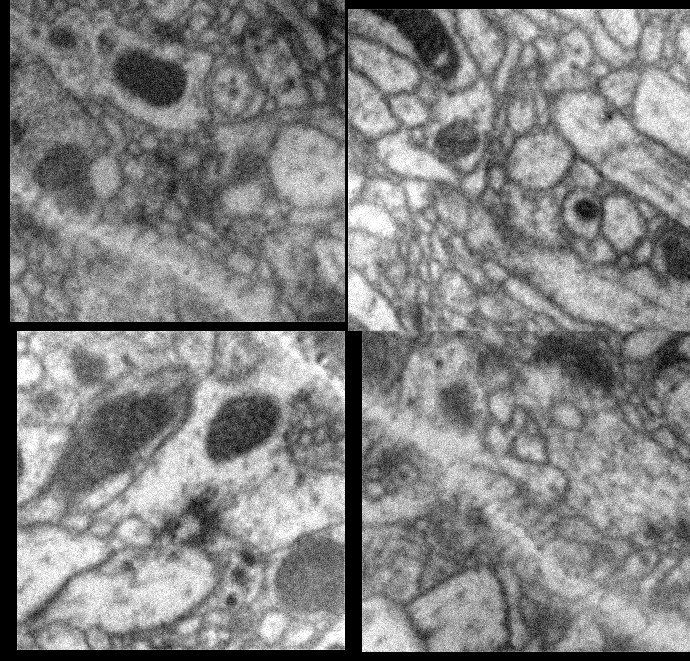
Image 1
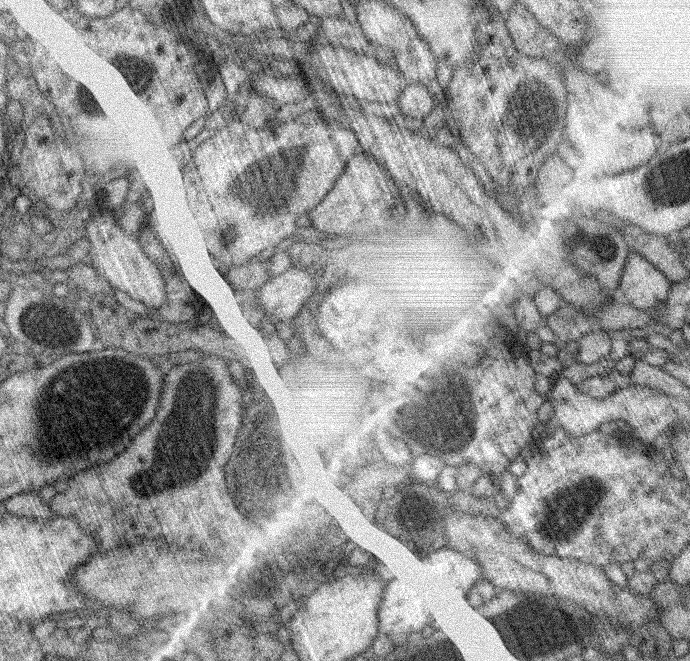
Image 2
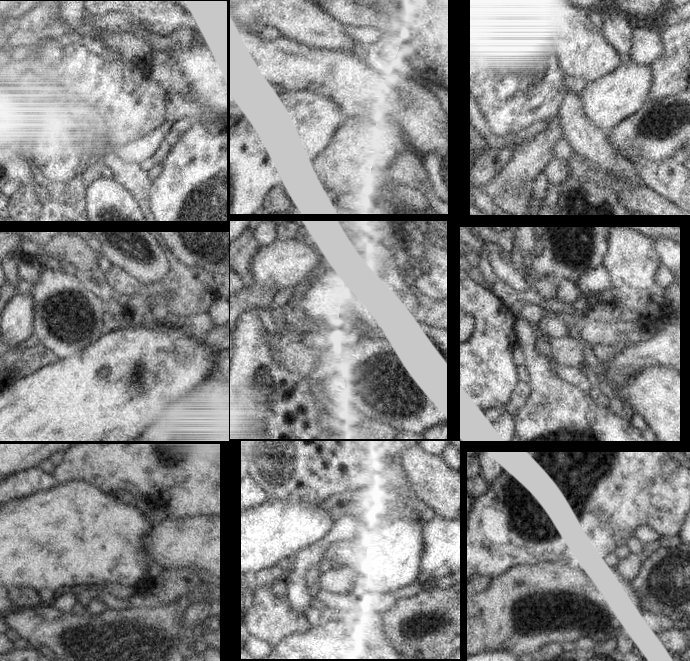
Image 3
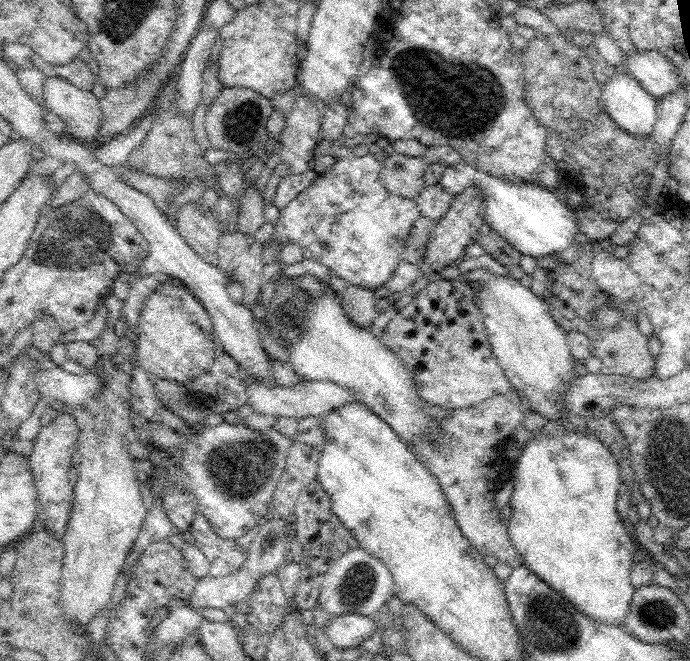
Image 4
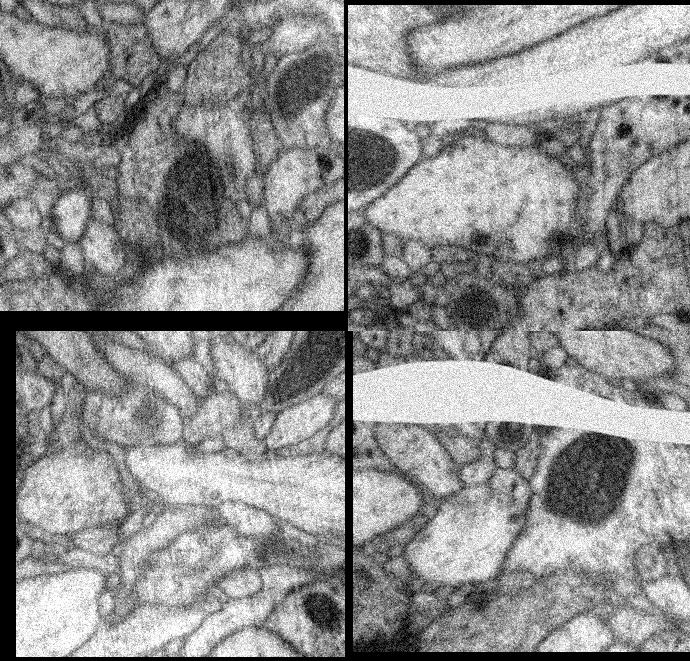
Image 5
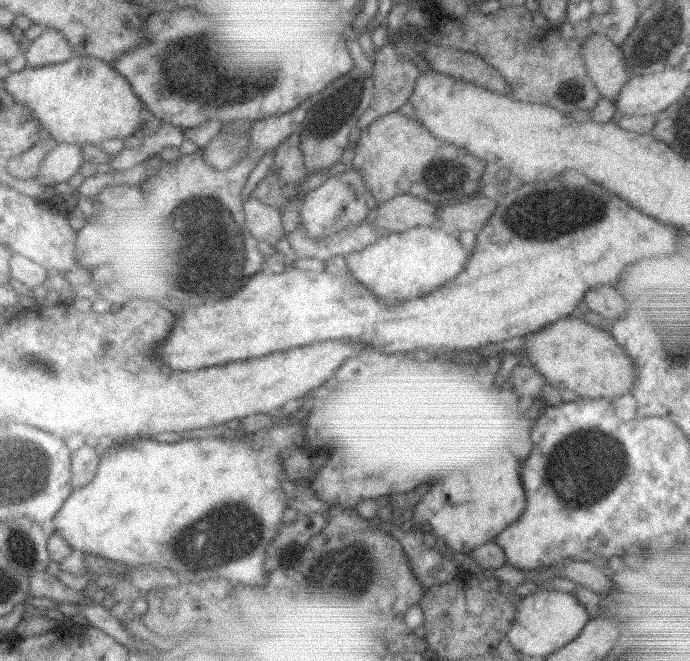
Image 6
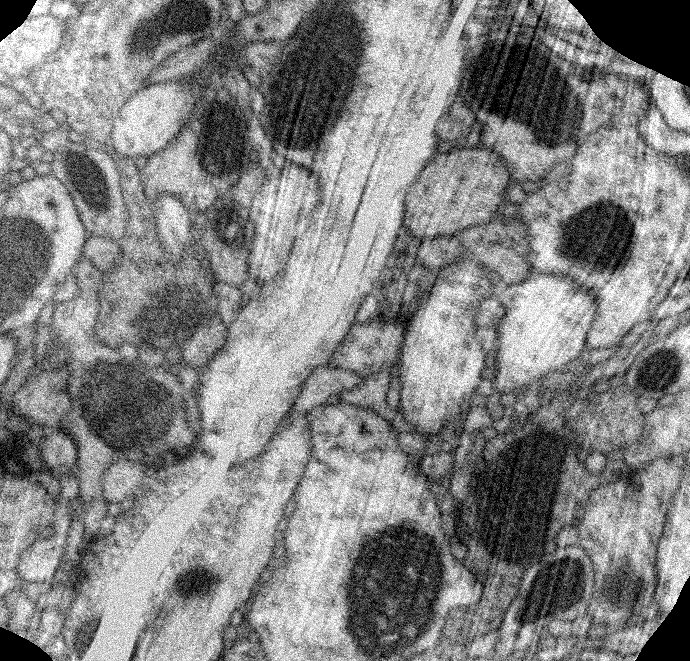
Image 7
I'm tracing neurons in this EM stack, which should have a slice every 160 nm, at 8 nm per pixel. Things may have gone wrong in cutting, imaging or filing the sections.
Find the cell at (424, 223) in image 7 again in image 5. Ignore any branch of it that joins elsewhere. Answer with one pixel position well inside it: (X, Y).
(595, 340)

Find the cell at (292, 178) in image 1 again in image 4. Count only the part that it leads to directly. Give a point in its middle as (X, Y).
(175, 339)

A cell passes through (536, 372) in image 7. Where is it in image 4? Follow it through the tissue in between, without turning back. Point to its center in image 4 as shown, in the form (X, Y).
(536, 223)

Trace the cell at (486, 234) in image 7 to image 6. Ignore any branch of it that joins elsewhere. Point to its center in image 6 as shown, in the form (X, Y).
(519, 441)

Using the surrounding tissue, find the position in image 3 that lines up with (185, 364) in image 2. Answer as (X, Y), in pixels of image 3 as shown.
(183, 353)

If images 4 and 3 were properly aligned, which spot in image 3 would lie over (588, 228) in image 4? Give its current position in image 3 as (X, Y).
(398, 582)

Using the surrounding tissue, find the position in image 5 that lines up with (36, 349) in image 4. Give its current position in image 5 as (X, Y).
(65, 344)

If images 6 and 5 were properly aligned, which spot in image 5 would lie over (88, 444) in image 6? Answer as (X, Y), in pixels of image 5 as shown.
(431, 140)

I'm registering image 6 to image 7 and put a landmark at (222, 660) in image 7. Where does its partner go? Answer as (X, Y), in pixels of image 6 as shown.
(50, 455)

